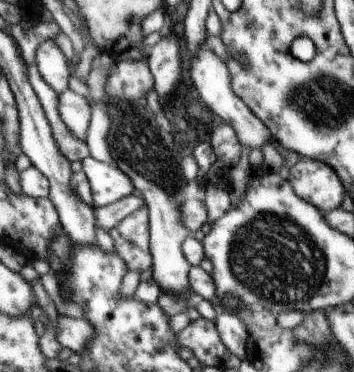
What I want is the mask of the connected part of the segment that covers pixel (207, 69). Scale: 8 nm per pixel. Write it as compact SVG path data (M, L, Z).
M207 43L200 45L198 50L190 57L189 78L199 94L203 104L209 112L217 114L223 122L226 122L235 131L241 148L261 148L264 144L273 143L270 130L264 122L261 122L232 90L229 70L223 59L216 55Z

